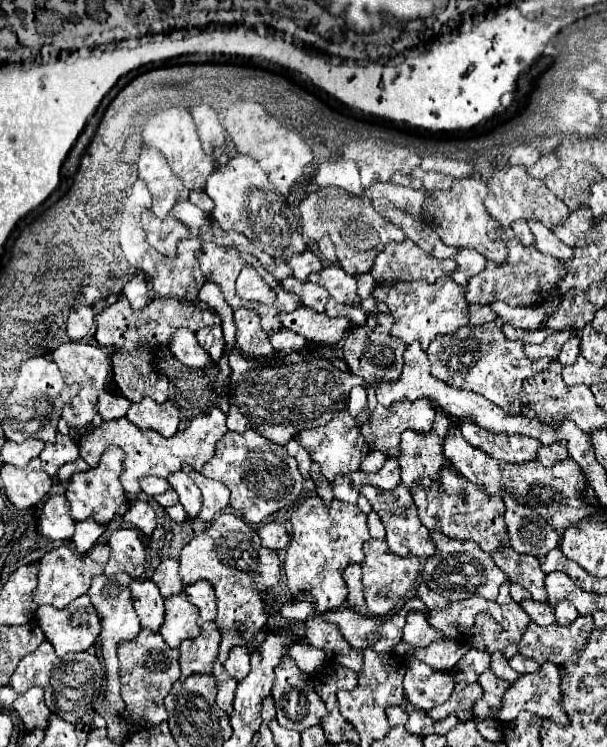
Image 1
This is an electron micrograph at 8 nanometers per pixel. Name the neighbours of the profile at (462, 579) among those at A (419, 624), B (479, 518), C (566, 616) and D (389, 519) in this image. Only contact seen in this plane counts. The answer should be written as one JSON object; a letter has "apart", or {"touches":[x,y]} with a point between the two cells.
{"A":"apart","B":{"touches":[462,540]},"C":"apart","D":{"touches":[433,544]}}

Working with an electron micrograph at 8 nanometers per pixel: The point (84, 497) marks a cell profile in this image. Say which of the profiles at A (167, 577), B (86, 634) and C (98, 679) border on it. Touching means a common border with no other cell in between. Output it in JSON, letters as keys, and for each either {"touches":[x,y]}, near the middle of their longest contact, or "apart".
{"A":"apart","B":"apart","C":"apart"}

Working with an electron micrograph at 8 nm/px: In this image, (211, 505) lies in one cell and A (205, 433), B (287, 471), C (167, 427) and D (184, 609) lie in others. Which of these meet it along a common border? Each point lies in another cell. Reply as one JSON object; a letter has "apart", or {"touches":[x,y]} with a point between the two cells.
{"A":{"touches":[189,466]},"B":{"touches":[219,482]},"C":"apart","D":"apart"}

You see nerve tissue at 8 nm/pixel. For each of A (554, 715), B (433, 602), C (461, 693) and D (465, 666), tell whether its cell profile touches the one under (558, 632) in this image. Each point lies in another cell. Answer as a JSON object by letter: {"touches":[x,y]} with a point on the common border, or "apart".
{"A":{"touches":[550,662]},"B":"apart","C":"apart","D":"apart"}

